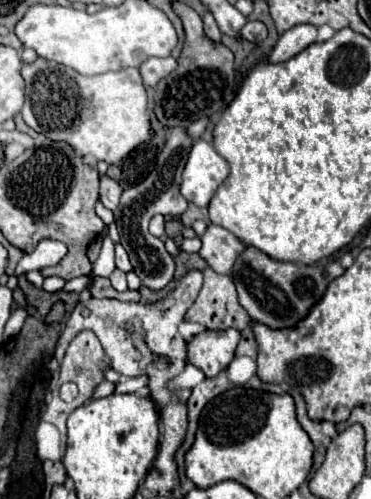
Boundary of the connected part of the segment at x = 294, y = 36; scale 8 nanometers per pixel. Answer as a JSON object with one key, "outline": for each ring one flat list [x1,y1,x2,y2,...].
{"outline":[[298,24,290,30,286,30,278,44,274,46,268,62,284,62,290,60,294,54,302,52,306,46,310,46,312,42,316,42,318,36,318,28,312,24]]}

